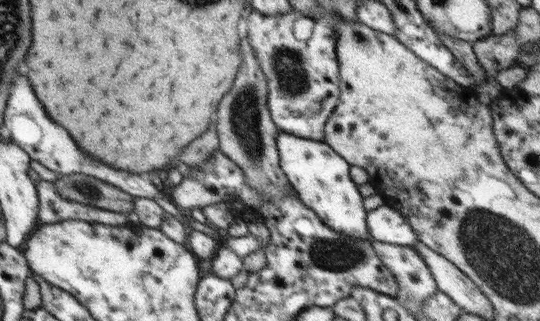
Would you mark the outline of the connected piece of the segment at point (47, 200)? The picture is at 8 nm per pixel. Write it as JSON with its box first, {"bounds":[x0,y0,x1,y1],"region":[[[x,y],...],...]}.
{"bounds":[35,179,128,227],"region":[[[41,179],[35,181],[35,185],[39,200],[38,220],[40,224],[52,224],[64,220],[80,220],[122,227],[128,222],[128,217],[125,213],[106,211],[62,198],[56,193],[53,183],[49,181]]]}

